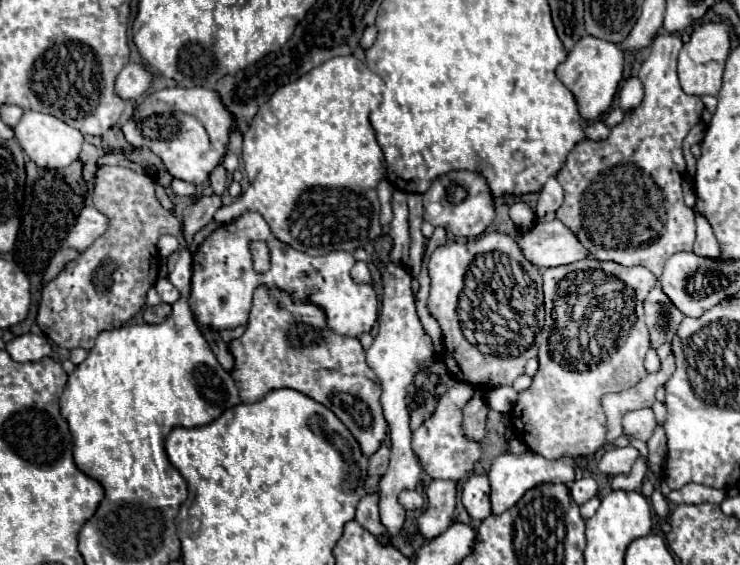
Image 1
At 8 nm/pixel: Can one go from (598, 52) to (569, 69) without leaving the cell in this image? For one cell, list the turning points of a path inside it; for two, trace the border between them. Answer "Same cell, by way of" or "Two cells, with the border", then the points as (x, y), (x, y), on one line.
Same cell, by way of (579, 58)

